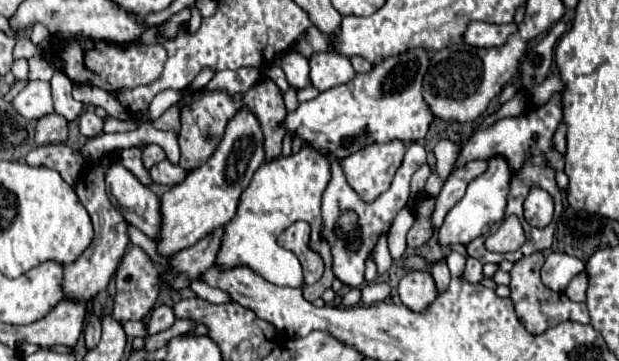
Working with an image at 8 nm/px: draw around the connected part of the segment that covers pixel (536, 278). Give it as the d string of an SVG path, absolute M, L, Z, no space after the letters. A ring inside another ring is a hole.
M532 253L530 257L524 257L520 261L514 263L514 269L510 271L510 299L516 307L516 315L522 321L522 325L534 333L534 335L542 335L544 331L548 331L550 327L562 323L562 321L576 321L576 323L590 323L590 315L588 315L588 307L586 303L576 303L572 299L566 297L566 293L554 293L548 287L544 287L544 283L540 281L540 269L544 265L544 257L542 253Z

